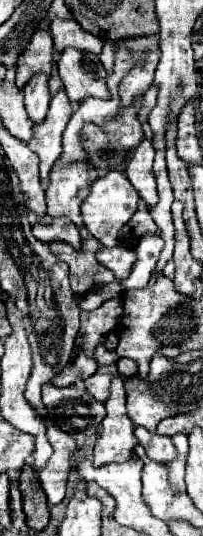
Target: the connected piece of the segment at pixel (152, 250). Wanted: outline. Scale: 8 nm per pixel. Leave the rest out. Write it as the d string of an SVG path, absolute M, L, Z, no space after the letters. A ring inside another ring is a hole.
M147 234L145 238L139 240L139 246L135 248L137 252L137 262L133 266L133 272L127 280L123 280L123 286L129 290L129 288L145 288L153 270L155 270L155 264L159 260L159 254L161 254L161 248L163 248L163 240L155 234Z

